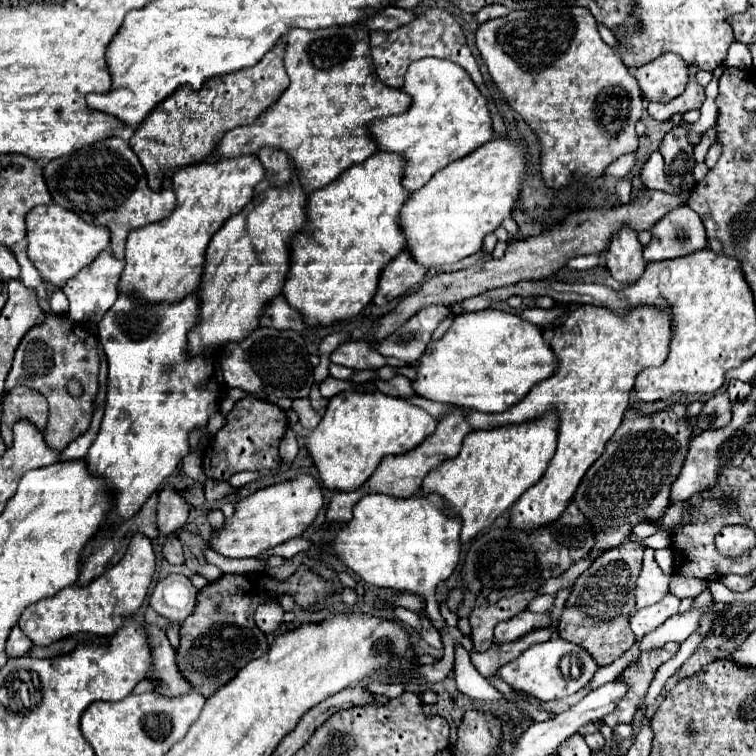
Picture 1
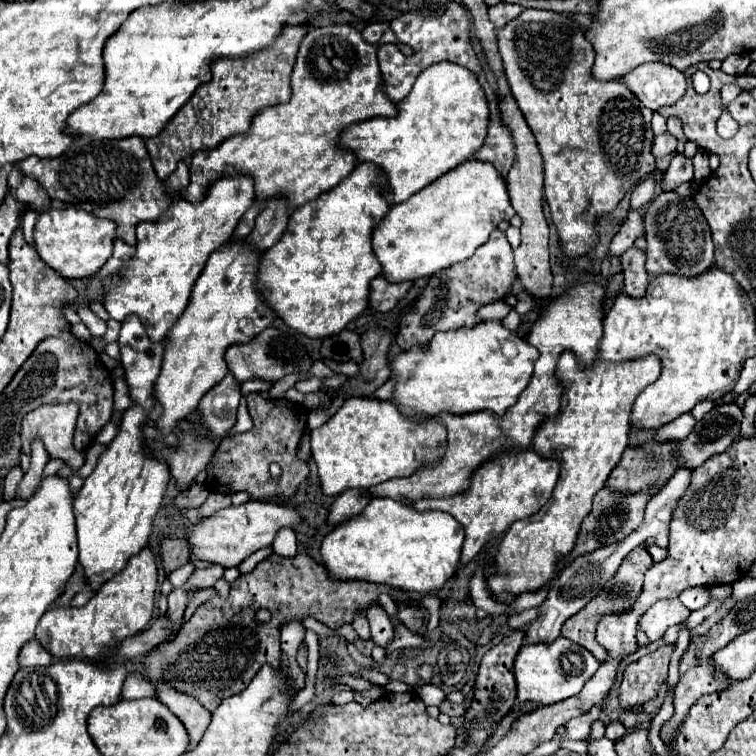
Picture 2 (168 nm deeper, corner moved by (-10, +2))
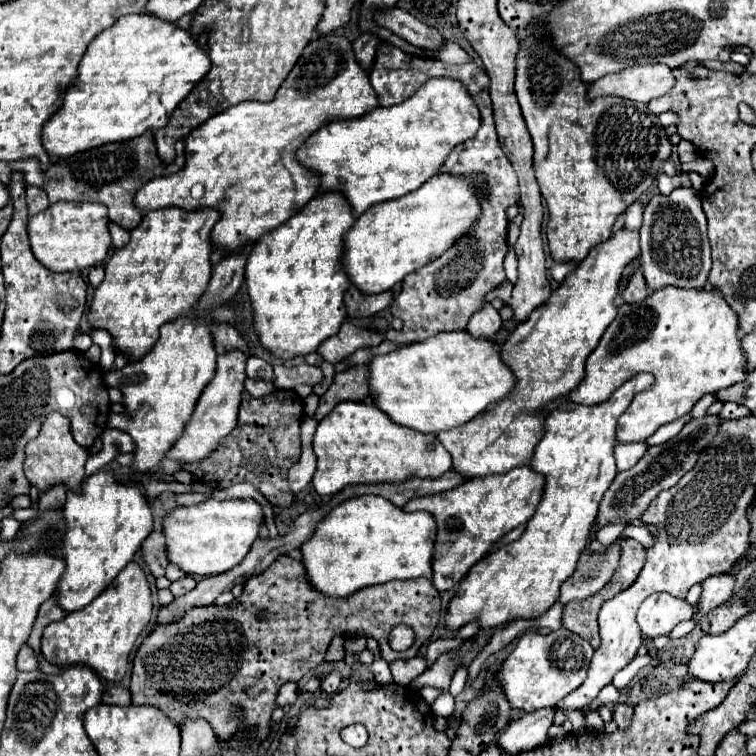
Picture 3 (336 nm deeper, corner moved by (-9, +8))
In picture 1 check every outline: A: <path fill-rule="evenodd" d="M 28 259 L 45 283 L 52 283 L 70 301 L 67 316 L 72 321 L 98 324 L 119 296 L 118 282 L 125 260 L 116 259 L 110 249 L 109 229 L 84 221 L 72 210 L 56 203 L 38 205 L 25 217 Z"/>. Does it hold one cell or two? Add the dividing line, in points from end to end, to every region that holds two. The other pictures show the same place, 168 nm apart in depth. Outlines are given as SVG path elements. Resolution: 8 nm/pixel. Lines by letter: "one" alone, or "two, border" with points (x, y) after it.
A: two, border (109, 248), (106, 248), (90, 264), (84, 266), (60, 288)

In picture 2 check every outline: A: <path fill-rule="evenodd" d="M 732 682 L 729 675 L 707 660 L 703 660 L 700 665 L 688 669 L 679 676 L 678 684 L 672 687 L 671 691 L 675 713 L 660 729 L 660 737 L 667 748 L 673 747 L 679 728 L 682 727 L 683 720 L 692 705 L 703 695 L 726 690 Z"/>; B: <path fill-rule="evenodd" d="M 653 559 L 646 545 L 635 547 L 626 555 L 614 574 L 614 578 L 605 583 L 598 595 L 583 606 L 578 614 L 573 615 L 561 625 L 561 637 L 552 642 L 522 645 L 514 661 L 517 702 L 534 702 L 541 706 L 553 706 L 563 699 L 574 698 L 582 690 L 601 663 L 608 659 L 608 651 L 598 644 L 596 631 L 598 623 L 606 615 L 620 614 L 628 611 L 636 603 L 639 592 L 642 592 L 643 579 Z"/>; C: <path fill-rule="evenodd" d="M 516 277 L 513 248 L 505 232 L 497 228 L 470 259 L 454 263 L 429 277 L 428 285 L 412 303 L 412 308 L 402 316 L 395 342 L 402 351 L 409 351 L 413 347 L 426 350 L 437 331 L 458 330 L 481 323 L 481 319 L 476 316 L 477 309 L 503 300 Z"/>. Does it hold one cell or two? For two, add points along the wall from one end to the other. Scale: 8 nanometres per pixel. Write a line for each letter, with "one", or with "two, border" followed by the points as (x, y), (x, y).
A: one
B: two, border (561, 636), (563, 635), (583, 646), (600, 663)
C: one

